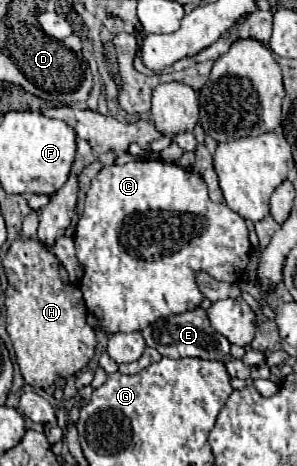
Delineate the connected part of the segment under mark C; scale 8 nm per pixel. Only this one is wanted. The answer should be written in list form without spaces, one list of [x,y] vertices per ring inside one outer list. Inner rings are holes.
[[[134,160],[104,166],[94,176],[86,194],[74,244],[76,256],[84,266],[84,278],[80,282],[84,302],[90,314],[96,316],[100,330],[108,334],[138,332],[160,318],[194,310],[204,300],[204,294],[194,282],[196,270],[206,270],[212,278],[234,284],[250,260],[250,240],[244,218],[224,202],[212,202],[198,174],[164,160]]]

